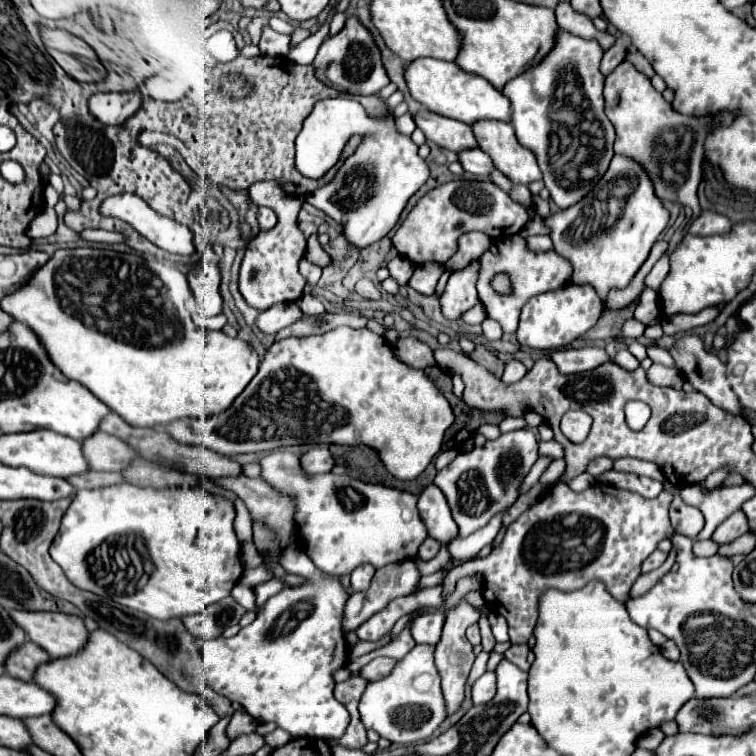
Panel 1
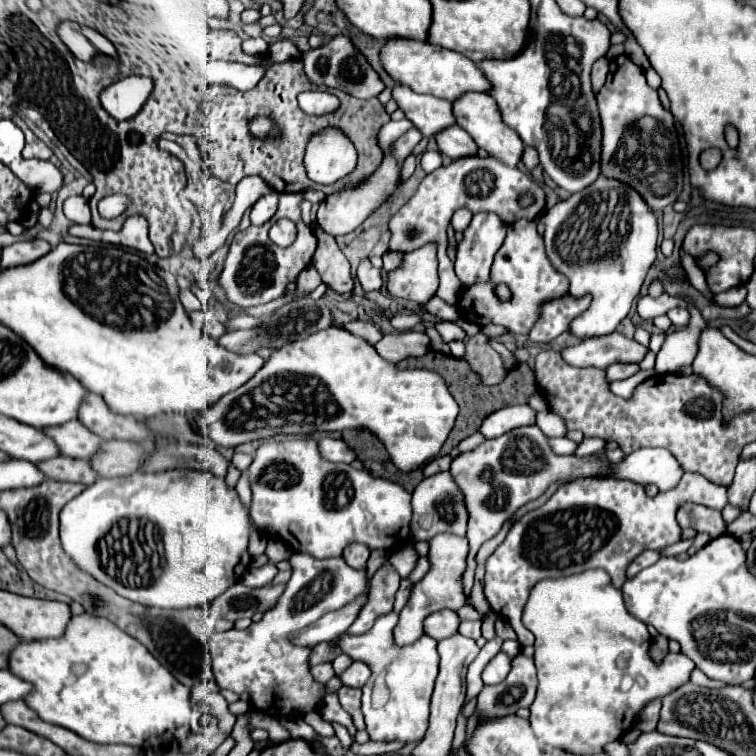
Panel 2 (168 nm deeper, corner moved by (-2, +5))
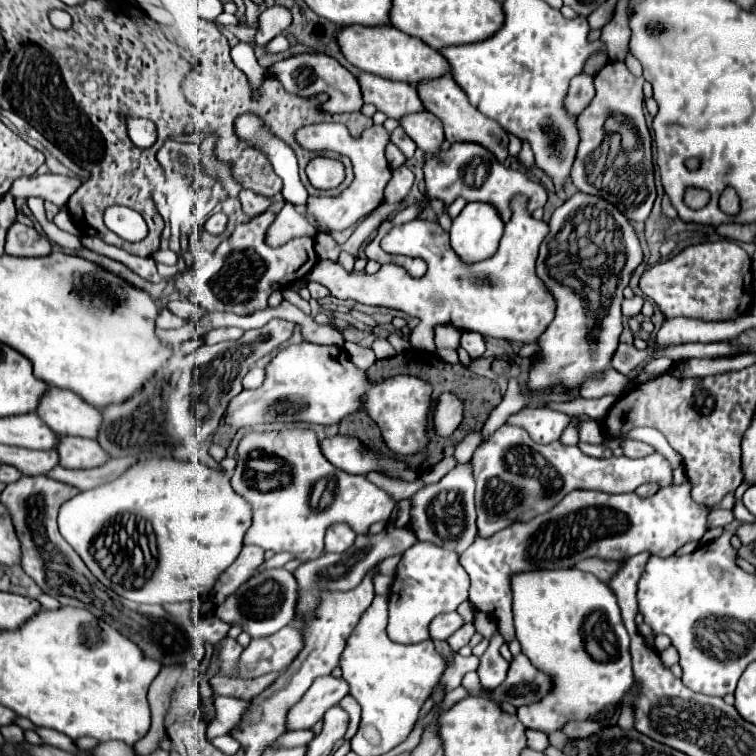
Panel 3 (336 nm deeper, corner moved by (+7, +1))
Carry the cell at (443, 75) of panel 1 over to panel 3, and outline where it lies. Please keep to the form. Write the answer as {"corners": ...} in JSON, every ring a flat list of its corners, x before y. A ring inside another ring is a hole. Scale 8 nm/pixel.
{"corners":[[337,25,337,45,341,45,341,53,351,65,385,79,417,85,423,79,449,75,449,63,441,53,429,49,421,39,401,33,393,25,377,25,377,29,369,29,365,25]]}

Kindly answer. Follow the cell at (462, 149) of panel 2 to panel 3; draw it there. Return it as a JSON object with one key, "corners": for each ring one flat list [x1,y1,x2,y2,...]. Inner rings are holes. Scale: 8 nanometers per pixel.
{"corners":[[429,111,411,113,409,117,401,117,399,125,417,143,419,149,423,149,431,155,439,153,439,145,445,139,445,135,443,135,441,121,437,121,437,117,433,117,433,113,429,113]]}

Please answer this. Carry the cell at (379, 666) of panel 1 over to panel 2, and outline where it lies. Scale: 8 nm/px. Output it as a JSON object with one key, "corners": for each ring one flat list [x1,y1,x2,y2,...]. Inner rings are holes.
{"corners":[[354,661,342,675,342,683,350,687,362,687,370,677,370,667,364,661]]}

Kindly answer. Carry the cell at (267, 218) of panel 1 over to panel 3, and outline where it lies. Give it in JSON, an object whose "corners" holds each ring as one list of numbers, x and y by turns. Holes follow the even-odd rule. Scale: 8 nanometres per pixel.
{"corners":[[242,189,239,192,238,199,241,203,242,210,249,217,255,217,263,211,267,211,269,207,269,201,261,195,255,195,255,193,249,189]]}

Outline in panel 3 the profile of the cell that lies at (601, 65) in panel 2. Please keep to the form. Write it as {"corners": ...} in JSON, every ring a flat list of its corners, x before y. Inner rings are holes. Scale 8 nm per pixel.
{"corners":[[577,75,573,77,573,81,569,83,567,95,565,95,565,111,571,117,579,117,579,113,591,103,595,95,595,87,593,87,593,77,591,75]]}

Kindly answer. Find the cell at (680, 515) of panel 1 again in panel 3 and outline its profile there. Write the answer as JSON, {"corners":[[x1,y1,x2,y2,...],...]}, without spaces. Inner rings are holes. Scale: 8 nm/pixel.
{"corners":[[715,509,709,515,709,527,725,527,733,519,735,519,733,511,729,511,729,509]]}

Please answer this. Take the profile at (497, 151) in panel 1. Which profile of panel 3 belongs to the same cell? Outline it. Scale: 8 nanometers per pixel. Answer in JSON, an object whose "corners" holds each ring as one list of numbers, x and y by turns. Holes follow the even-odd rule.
{"corners":[[439,77,433,81,421,81,421,85,415,87,417,95,421,97,423,105,427,111,431,111,435,117,441,119,443,123,443,131,445,131,445,139,449,143,453,141,473,141,479,145,485,145,499,161,507,159,507,131,497,125,497,121,485,117,479,109,473,109,473,105,469,103,467,95,461,91,461,87,451,79,451,77]]}

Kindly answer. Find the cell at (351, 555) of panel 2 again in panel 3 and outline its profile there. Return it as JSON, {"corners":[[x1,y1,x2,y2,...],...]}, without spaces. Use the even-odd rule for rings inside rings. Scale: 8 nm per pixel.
{"corners":[[345,523,331,525,325,533,325,551,343,553,353,545,353,541,355,541,355,533,353,533,353,529,349,529,349,525,345,525]]}

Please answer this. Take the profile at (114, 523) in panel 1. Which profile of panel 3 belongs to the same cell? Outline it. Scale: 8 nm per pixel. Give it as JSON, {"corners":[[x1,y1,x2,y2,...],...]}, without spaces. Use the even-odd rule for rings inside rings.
{"corners":[[149,457,131,465,121,477,65,501,59,509,59,531,105,587,135,603,165,605,207,595,219,575,237,559,251,519,249,503,233,491,223,471,199,461]]}

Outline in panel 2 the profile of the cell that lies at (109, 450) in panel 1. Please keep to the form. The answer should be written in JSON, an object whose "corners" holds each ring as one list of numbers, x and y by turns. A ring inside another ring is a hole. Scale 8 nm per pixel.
{"corners":[[70,421,60,427,44,429,54,441,58,443,62,455,74,457,74,459,90,459,94,453,98,453,102,445,102,437,96,433,90,433,86,425,80,425,80,421]]}

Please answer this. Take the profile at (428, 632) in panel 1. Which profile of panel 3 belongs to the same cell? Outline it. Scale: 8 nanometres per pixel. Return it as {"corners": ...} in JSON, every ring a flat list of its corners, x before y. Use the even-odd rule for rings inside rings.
{"corners":[[453,611,453,613,443,613,443,615,437,615,433,621,431,621,431,639,447,639,453,631,457,631,461,625,465,625,463,617]]}

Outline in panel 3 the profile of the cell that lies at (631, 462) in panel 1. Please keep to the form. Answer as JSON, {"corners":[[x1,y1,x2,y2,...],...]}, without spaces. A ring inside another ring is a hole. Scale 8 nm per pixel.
{"corners":[[579,443,579,449,589,457,611,457,611,449,605,445,591,445,591,443]]}

